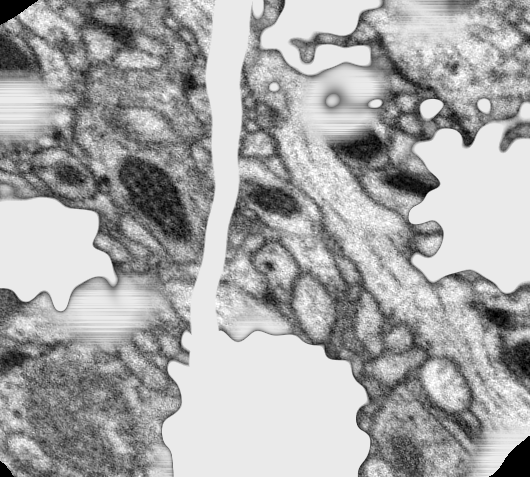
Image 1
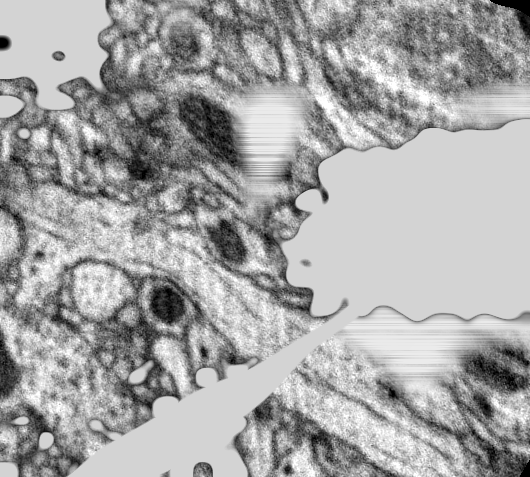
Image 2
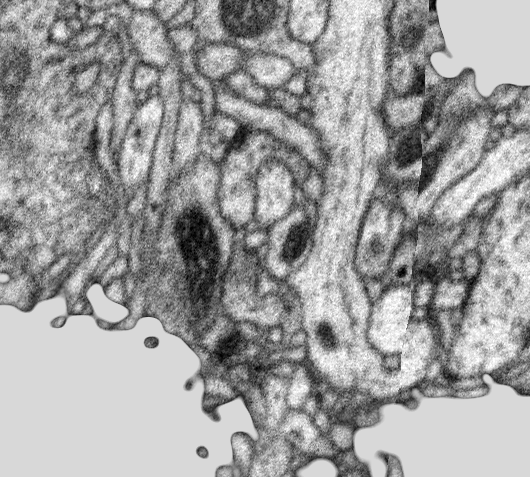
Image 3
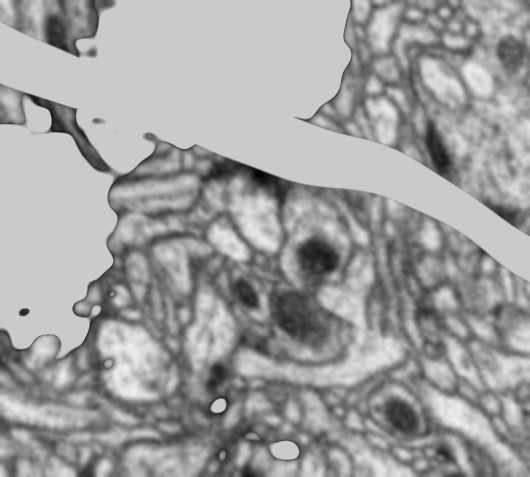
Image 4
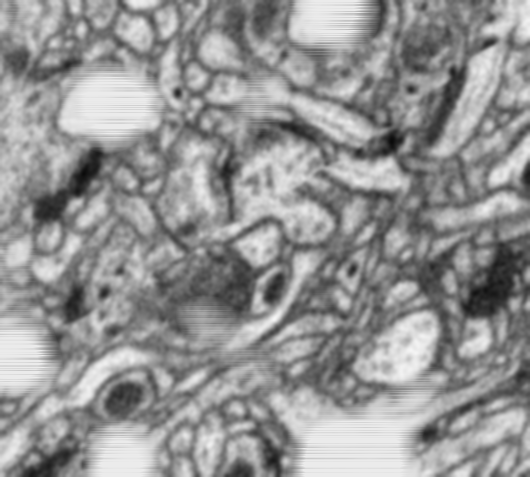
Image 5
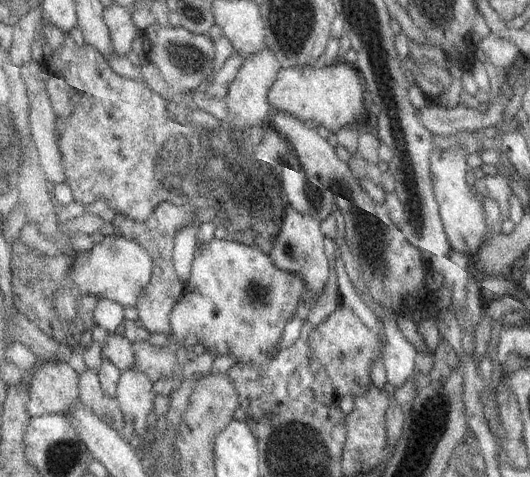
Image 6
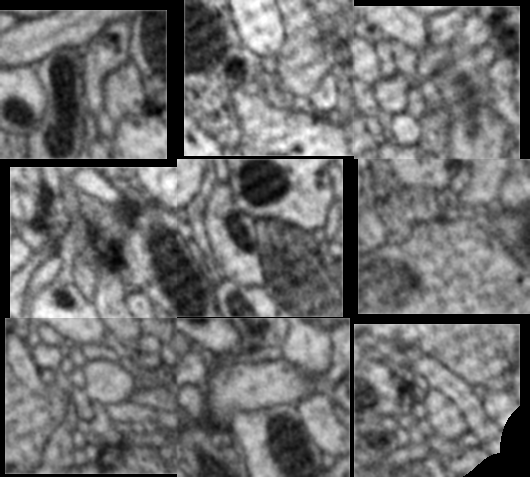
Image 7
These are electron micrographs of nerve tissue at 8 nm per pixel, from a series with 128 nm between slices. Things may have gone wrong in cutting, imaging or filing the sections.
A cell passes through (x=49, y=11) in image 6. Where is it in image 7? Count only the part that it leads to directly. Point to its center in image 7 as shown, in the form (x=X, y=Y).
(x=501, y=406)

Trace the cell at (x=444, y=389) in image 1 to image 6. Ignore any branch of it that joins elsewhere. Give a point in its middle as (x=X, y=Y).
(x=237, y=459)

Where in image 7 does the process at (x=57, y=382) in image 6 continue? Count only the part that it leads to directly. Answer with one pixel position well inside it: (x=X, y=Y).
(x=440, y=28)

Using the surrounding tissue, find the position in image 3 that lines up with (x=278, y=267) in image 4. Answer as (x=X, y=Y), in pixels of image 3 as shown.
(x=225, y=234)

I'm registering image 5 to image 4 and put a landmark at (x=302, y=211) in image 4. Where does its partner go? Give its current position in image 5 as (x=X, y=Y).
(x=213, y=178)

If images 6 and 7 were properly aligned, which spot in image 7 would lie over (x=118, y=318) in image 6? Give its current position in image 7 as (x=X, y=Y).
(x=388, y=127)

